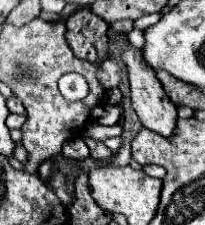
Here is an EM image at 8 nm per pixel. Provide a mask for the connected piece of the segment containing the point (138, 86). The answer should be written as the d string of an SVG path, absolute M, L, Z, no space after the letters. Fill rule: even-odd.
M132 45L124 53L124 63L130 77L132 107L138 113L142 125L170 139L176 129L176 107L166 97L154 71L142 65L140 53Z

